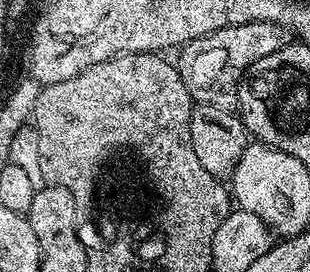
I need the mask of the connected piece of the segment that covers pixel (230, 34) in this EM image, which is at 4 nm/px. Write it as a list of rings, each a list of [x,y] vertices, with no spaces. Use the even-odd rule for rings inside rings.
[[[266,21],[239,23],[233,27],[223,27],[191,39],[179,48],[180,59],[175,60],[178,73],[182,77],[182,85],[190,93],[196,103],[218,105],[218,109],[233,110],[238,103],[240,80],[252,68],[254,61],[262,57],[270,57],[278,49],[282,49],[290,41],[287,27]]]

